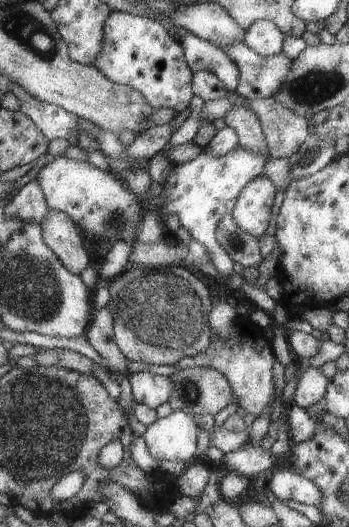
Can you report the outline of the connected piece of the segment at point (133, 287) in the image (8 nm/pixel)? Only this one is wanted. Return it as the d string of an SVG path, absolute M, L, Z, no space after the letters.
M169 265L161 268L129 266L115 281L108 284L111 294L108 310L114 316L114 342L121 353L131 361L140 361L150 365L179 364L186 357L195 357L204 352L213 336L210 325L210 313L215 297L210 289L184 265Z

